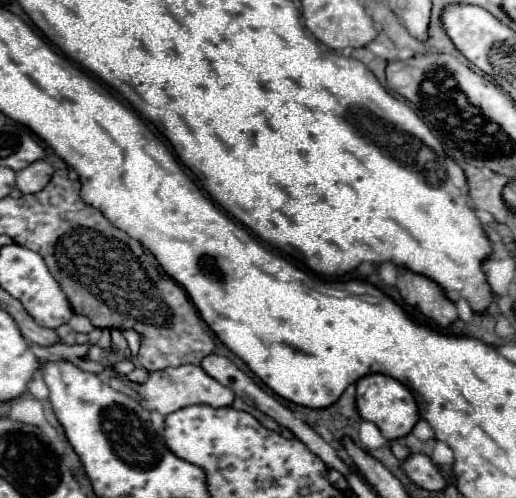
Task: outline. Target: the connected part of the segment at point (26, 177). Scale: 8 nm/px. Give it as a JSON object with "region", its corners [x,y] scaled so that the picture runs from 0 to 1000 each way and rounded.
{"region":[[[87,321],[64,325],[60,333],[33,345],[33,378],[45,390],[68,390],[91,373],[103,345],[107,345],[107,337],[95,325],[87,325]]]}

